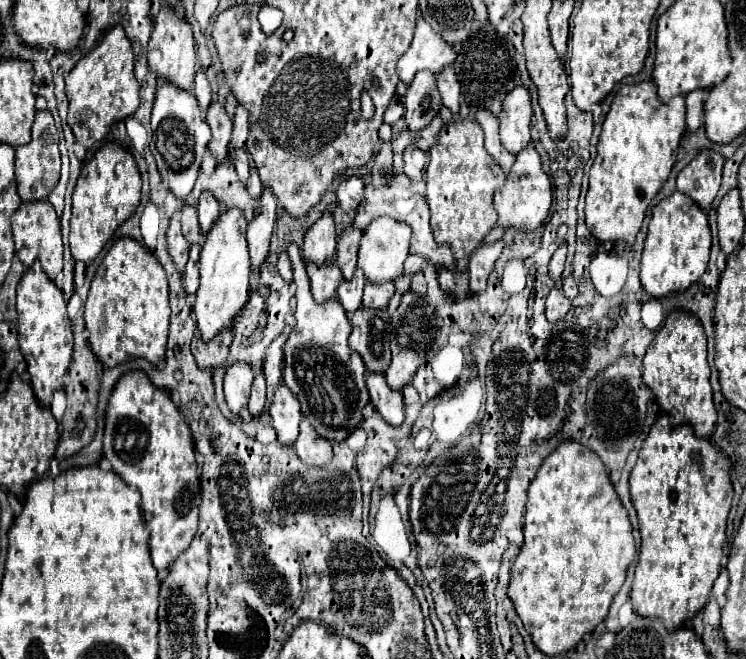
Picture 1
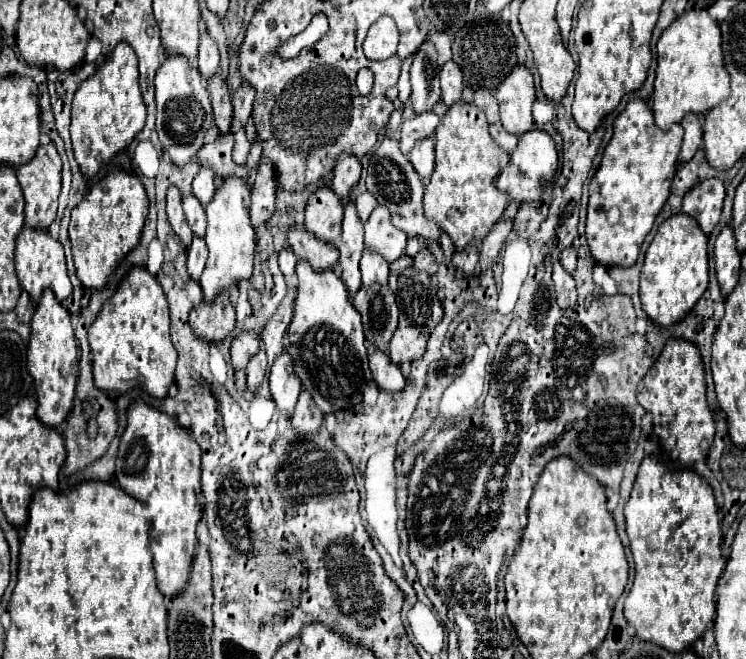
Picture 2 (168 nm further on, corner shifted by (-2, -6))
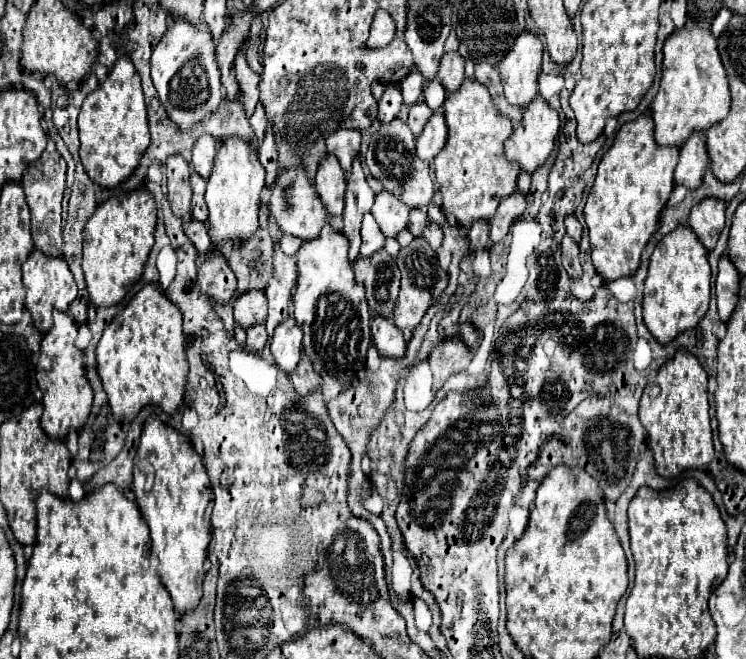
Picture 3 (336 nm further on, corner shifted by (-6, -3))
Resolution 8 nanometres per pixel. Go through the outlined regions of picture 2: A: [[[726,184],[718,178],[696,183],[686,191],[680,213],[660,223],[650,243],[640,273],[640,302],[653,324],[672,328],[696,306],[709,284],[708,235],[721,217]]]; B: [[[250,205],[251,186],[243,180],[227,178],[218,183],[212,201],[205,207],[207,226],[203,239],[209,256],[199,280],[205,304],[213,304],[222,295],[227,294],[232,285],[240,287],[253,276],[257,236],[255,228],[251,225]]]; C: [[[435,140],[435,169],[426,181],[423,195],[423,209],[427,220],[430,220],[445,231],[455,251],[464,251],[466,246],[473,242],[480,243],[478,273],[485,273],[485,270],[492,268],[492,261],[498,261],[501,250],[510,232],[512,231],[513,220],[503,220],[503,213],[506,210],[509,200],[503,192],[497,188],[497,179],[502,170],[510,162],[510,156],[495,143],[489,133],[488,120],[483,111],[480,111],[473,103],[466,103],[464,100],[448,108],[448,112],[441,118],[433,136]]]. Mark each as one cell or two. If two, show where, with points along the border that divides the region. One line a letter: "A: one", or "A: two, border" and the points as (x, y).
A: two, border (682, 212), (689, 214), (707, 236)
B: one
C: two, border (501, 219), (489, 229), (487, 235), (480, 243)

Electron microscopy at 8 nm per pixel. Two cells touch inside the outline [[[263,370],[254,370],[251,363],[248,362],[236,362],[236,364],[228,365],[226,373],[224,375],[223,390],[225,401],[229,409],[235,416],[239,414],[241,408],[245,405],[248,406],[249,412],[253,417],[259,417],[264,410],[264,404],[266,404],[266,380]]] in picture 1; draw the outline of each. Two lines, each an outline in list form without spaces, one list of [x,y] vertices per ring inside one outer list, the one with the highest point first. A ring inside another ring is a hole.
[[[248,362],[228,365],[224,375],[223,390],[225,401],[235,416],[247,405],[255,370]]]
[[[255,370],[255,376],[252,383],[249,400],[247,403],[249,412],[253,417],[259,417],[266,404],[266,380],[263,370]]]

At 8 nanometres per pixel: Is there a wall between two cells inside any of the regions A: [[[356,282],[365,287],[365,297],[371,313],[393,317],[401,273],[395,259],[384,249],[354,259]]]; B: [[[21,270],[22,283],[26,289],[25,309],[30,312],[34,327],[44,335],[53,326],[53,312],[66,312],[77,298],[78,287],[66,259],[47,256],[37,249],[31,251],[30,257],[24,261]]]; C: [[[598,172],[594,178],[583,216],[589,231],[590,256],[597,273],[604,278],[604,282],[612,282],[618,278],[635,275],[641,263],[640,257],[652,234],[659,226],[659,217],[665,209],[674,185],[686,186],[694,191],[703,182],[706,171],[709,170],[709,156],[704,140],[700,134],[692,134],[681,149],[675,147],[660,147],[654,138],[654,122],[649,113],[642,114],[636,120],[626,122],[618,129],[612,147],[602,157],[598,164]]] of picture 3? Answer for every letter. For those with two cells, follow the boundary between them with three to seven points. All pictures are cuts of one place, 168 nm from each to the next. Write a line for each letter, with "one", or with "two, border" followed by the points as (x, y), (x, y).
A: one
B: one
C: two, border (679, 149), (672, 176), (675, 183)

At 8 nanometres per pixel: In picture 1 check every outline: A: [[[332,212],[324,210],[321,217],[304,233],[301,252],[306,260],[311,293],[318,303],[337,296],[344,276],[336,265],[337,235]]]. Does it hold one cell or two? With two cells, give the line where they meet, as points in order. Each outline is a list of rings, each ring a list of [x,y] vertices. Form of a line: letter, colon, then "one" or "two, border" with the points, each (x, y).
A: two, border (306, 261), (312, 261), (318, 265), (327, 265), (333, 261)

